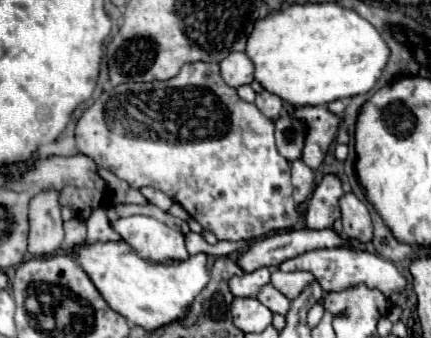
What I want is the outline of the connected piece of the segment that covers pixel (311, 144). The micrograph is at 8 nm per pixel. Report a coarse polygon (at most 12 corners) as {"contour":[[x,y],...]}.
{"contour":[[301,107],[307,121],[301,159],[315,171],[323,163],[343,119],[327,107]]}

